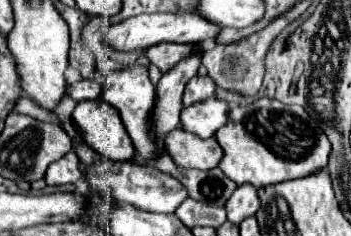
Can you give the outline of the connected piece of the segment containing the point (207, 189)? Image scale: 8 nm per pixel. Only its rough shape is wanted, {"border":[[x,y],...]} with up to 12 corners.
{"border":[[165,151],[147,161],[175,177],[187,195],[223,207],[237,187],[219,167],[175,167]]}

